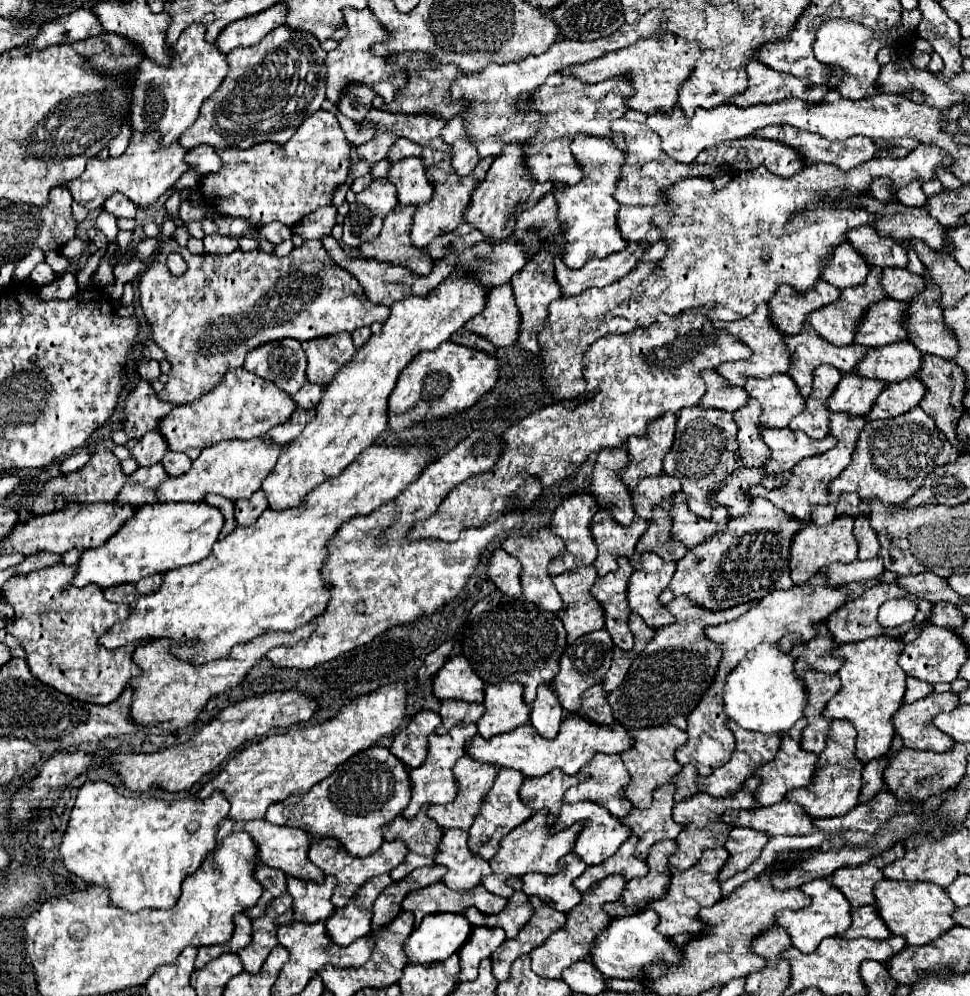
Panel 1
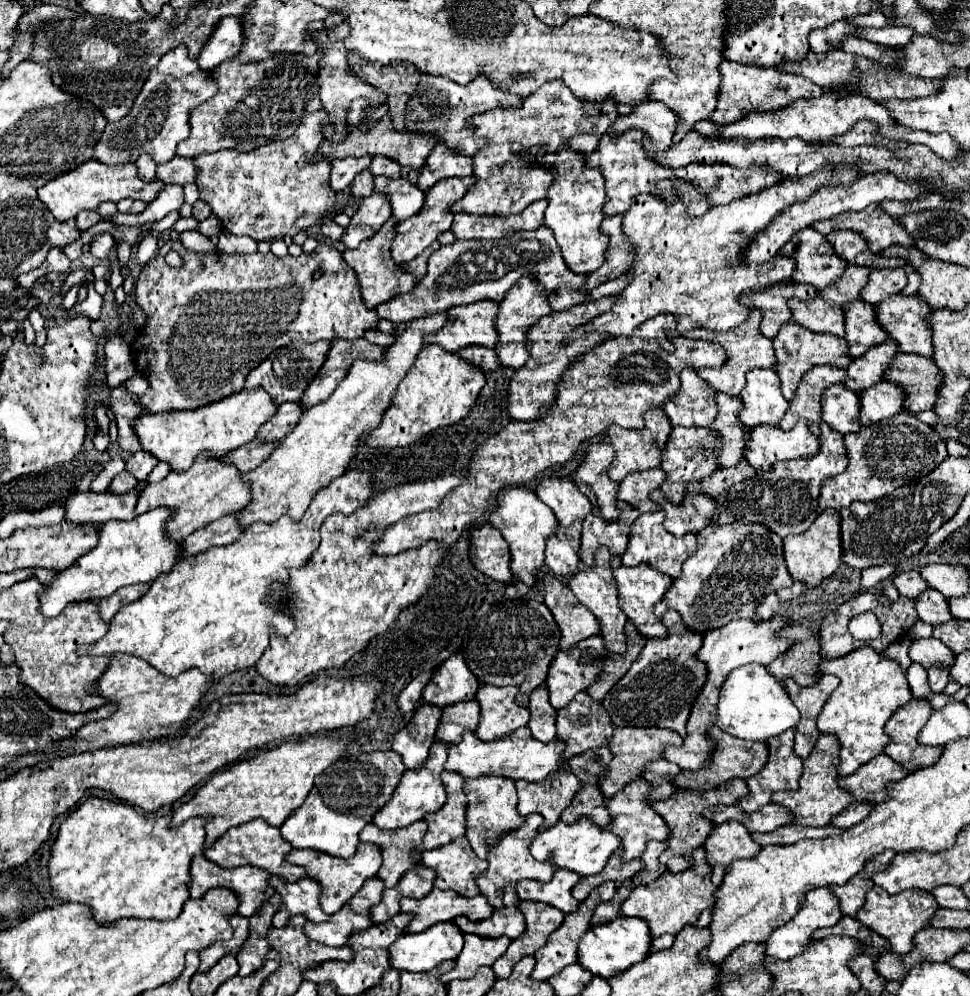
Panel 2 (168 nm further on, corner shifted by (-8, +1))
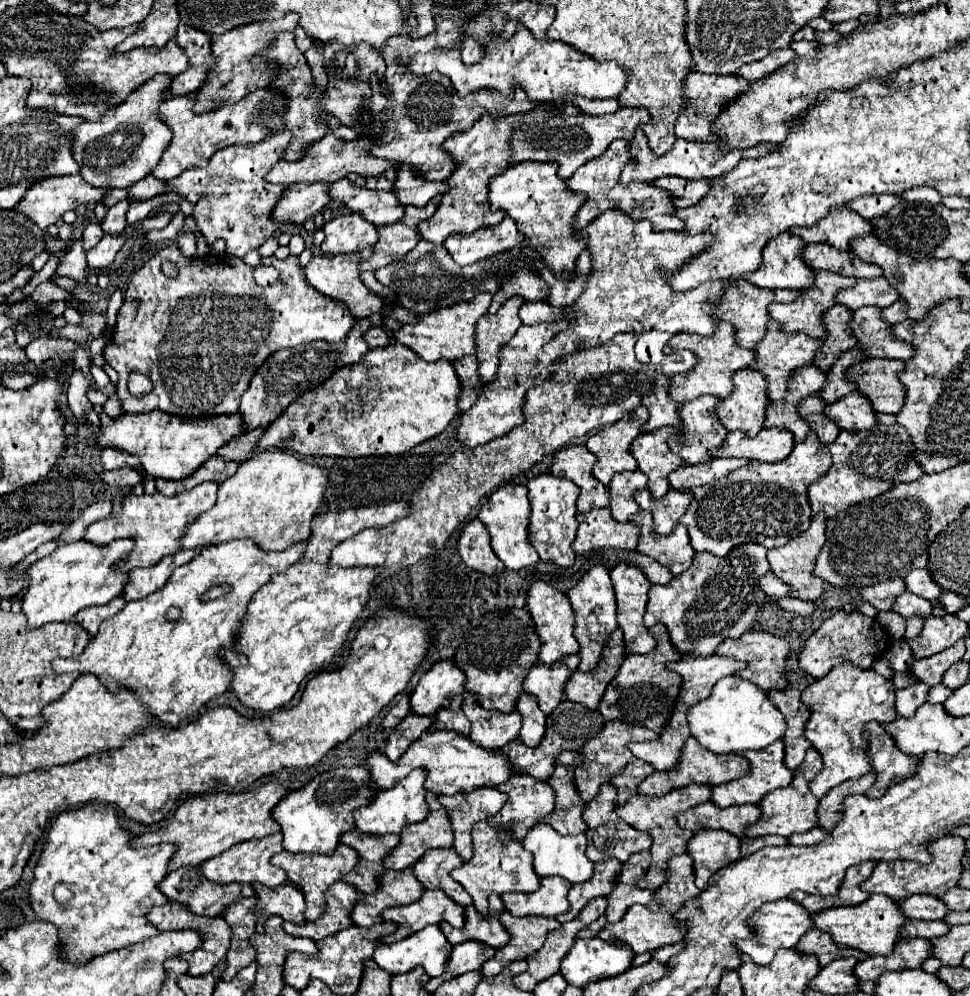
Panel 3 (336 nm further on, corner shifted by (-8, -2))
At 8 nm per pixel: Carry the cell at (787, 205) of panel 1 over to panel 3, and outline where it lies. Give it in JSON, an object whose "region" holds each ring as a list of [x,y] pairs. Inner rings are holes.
{"region":[[[609,209],[589,227],[581,229],[579,235],[587,239],[587,247],[593,253],[593,273],[589,277],[587,289],[565,315],[575,319],[575,325],[557,333],[543,347],[537,371],[555,363],[561,353],[599,347],[617,333],[635,331],[635,325],[643,327],[643,333],[637,339],[637,359],[643,363],[659,363],[663,359],[663,347],[677,333],[685,331],[705,337],[713,335],[719,323],[717,319],[713,319],[713,311],[717,309],[717,303],[721,303],[725,287],[735,287],[739,279],[721,279],[683,293],[669,289],[669,277],[679,271],[689,259],[709,249],[713,245],[713,233],[659,233],[645,219],[635,221],[623,211]]]}

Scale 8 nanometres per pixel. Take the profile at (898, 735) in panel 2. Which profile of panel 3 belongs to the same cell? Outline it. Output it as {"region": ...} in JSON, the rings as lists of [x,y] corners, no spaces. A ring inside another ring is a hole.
{"region":[[[877,721],[869,723],[867,727],[867,741],[869,741],[869,757],[871,765],[877,771],[877,781],[873,789],[869,789],[867,797],[881,797],[889,783],[901,783],[901,779],[907,779],[915,773],[917,763],[921,763],[921,755],[905,755],[897,745],[893,745],[893,739],[885,731],[885,727]]]}

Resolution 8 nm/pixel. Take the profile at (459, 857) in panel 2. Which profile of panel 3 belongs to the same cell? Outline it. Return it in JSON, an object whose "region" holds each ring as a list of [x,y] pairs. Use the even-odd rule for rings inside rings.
{"region":[[[453,847],[449,849],[441,849],[441,851],[427,851],[415,865],[413,871],[417,875],[417,879],[425,885],[425,889],[441,889],[445,891],[455,903],[469,907],[473,905],[473,899],[469,899],[469,893],[451,877],[451,871],[461,867],[463,859],[457,855],[457,851],[453,851]]]}

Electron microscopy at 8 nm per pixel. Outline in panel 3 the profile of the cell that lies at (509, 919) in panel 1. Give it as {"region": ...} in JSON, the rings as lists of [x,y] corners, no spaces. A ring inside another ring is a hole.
{"region":[[[499,895],[489,897],[489,917],[481,917],[473,905],[467,907],[467,919],[463,929],[455,929],[449,923],[441,923],[441,929],[449,943],[465,943],[465,941],[479,941],[489,947],[501,949],[505,943],[509,943],[509,933],[505,931],[503,923],[499,921],[499,915],[503,911],[503,903]]]}

